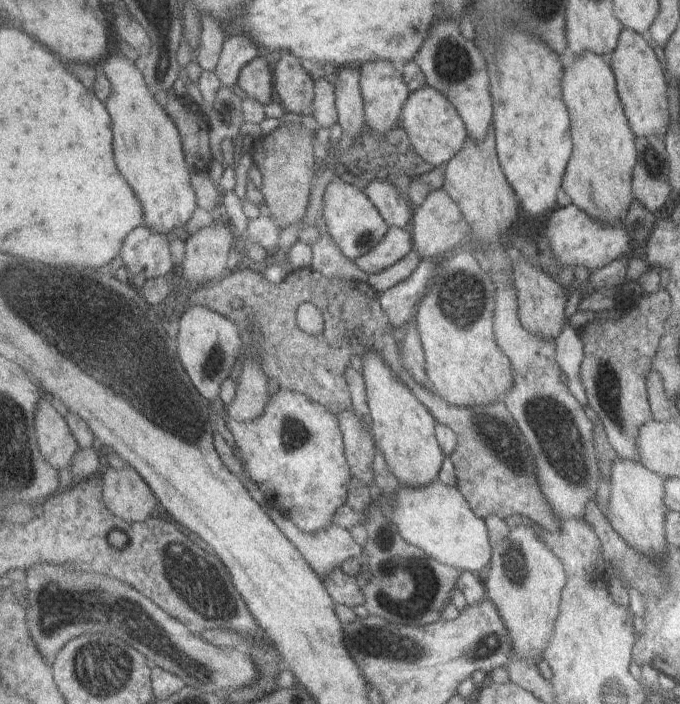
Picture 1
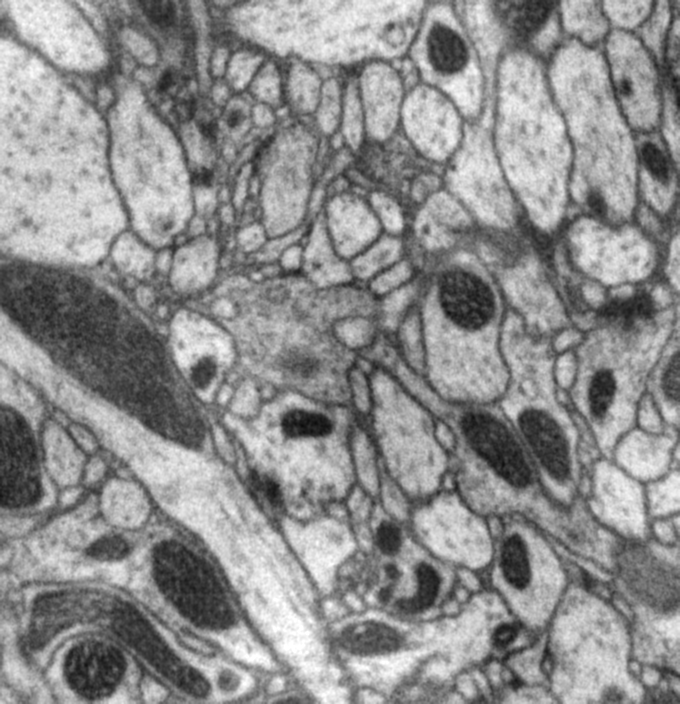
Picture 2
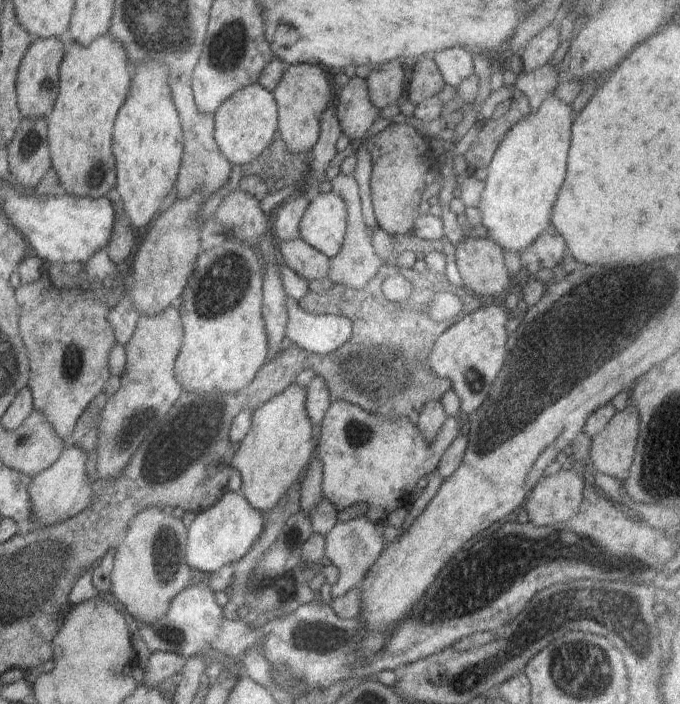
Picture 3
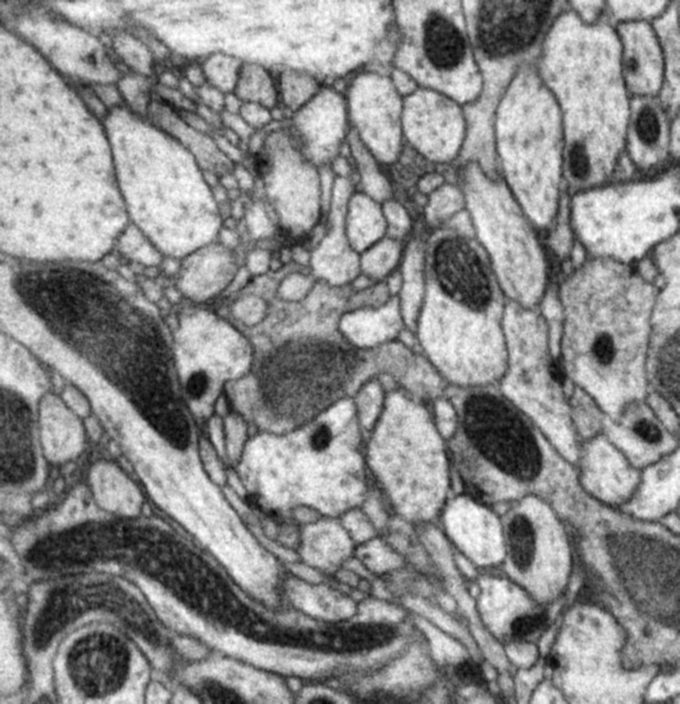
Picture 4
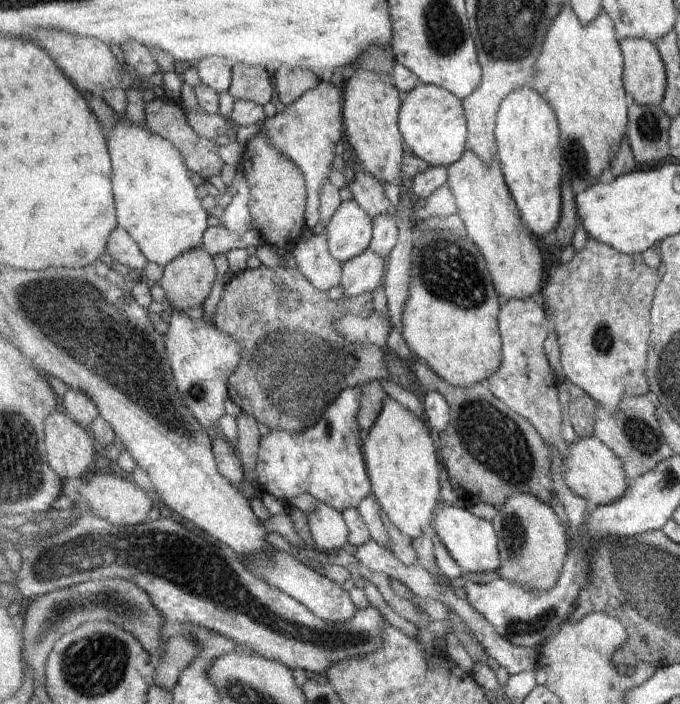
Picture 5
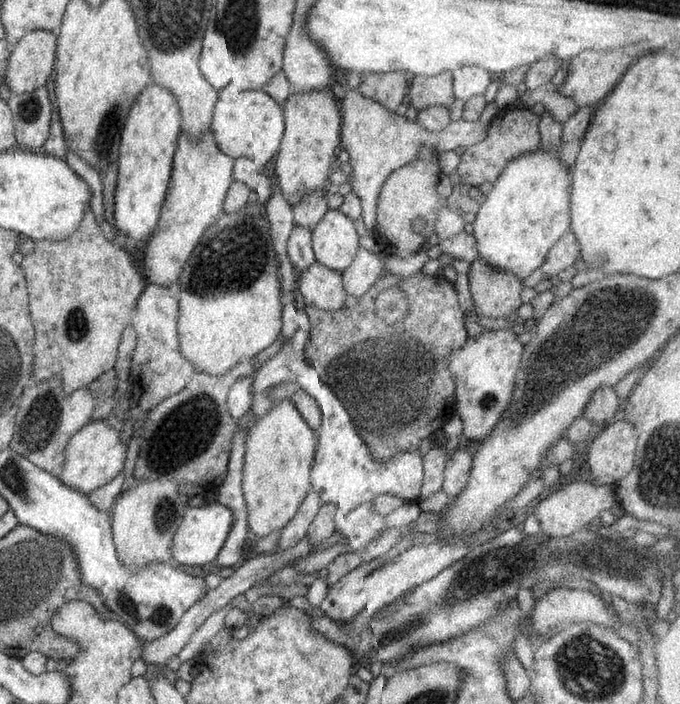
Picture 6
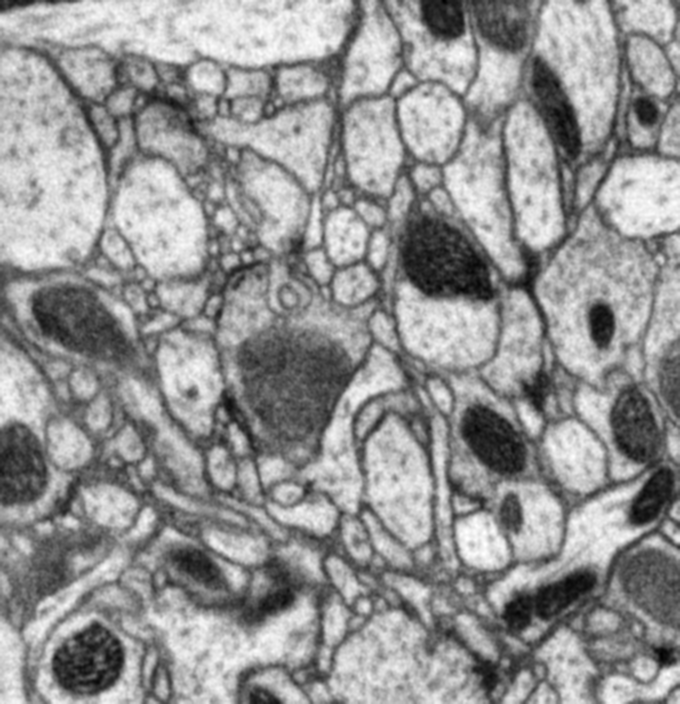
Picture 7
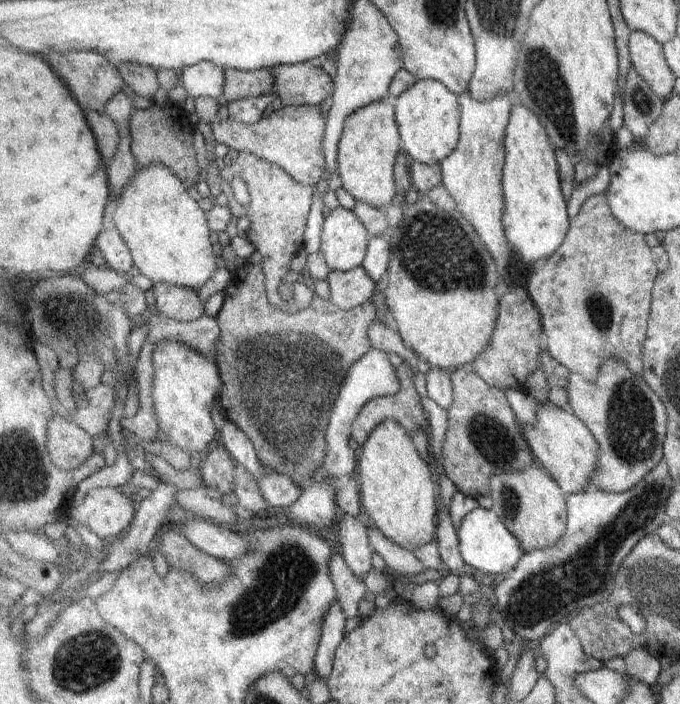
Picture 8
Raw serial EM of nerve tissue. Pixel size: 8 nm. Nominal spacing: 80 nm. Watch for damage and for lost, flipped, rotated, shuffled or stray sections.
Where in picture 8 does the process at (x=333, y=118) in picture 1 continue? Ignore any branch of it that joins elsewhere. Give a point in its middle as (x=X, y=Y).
(x=294, y=137)

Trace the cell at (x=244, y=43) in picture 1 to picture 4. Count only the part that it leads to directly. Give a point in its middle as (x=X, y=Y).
(x=223, y=71)

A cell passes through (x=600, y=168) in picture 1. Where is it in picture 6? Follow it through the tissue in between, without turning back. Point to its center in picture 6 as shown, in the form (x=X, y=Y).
(x=99, y=68)

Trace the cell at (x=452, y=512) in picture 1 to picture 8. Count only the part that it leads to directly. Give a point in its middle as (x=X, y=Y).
(x=486, y=544)

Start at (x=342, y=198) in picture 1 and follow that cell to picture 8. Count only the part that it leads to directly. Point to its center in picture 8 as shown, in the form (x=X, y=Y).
(x=345, y=244)

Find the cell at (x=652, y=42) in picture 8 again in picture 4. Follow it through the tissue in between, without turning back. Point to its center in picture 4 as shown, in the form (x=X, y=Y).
(x=644, y=62)

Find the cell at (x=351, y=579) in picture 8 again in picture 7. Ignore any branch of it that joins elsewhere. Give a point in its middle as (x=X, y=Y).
(x=342, y=574)

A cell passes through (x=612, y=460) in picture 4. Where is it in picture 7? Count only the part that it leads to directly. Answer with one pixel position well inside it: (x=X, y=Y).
(x=578, y=459)

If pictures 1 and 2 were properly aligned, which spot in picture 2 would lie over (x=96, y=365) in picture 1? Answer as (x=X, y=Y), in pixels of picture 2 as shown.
(x=96, y=374)

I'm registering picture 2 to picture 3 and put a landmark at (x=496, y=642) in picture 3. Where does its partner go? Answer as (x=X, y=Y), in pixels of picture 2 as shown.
(x=171, y=646)

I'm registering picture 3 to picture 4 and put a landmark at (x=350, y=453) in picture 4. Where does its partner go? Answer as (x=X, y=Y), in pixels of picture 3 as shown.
(x=328, y=448)

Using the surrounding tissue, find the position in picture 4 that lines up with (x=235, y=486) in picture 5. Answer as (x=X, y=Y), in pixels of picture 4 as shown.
(x=218, y=490)

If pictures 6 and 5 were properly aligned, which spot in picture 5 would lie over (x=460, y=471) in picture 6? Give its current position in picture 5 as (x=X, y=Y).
(x=221, y=464)

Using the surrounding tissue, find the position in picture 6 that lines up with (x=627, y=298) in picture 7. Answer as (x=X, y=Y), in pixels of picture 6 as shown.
(x=50, y=291)

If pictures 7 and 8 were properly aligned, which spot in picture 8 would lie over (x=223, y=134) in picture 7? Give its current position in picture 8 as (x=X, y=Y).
(x=223, y=134)

